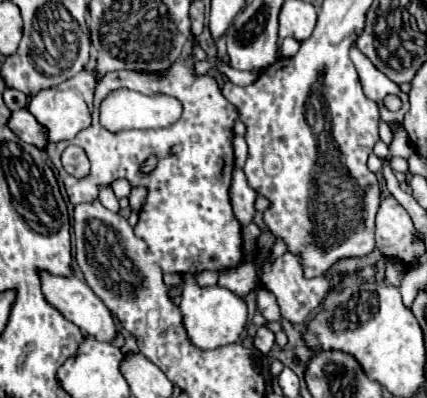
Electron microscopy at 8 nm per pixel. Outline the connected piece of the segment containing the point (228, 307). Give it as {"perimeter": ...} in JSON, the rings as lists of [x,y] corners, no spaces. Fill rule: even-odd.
{"perimeter":[[[183,276],[183,278],[185,278],[185,286],[183,286],[179,310],[181,310],[181,318],[183,318],[181,324],[183,324],[191,344],[197,346],[199,350],[215,350],[219,346],[233,344],[239,338],[239,334],[243,332],[245,322],[247,322],[245,302],[223,288],[213,288],[213,290],[199,288],[195,282],[195,276]]]}

